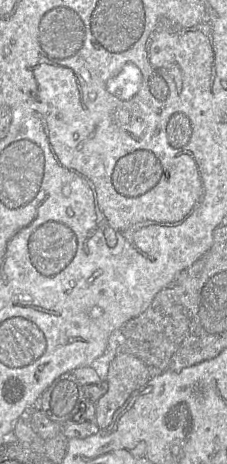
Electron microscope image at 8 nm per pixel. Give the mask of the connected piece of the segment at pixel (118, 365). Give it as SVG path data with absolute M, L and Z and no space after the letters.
M120 351L108 364L105 379L108 389L96 403L98 428L106 429L115 412L148 380L148 367L134 355Z

